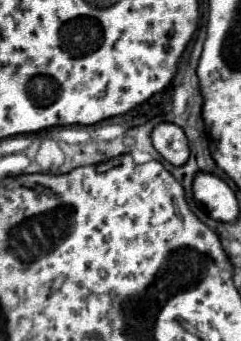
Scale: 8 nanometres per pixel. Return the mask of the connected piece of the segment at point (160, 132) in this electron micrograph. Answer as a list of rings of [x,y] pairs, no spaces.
[[[159,123],[151,133],[153,147],[167,159],[171,165],[181,165],[189,159],[189,145],[181,127],[173,123]]]

